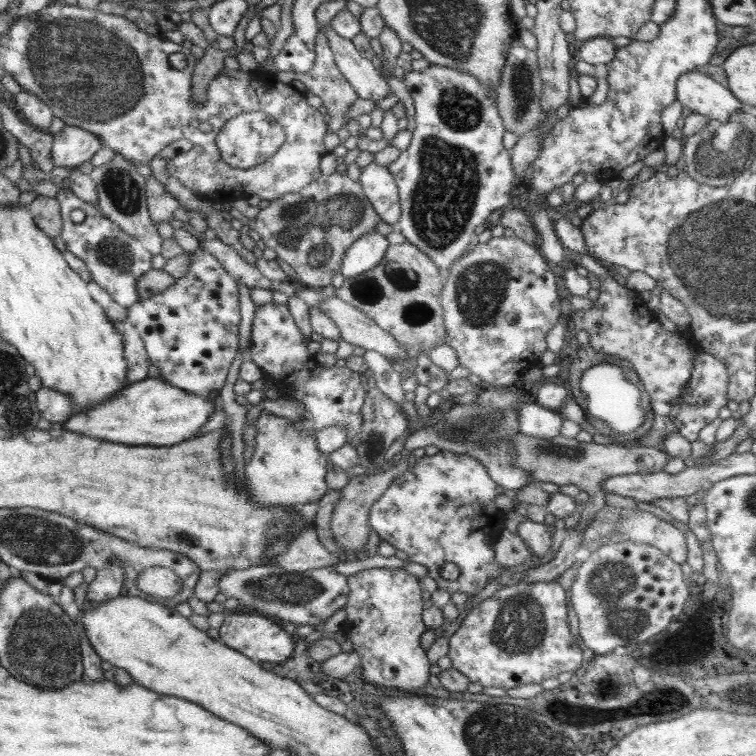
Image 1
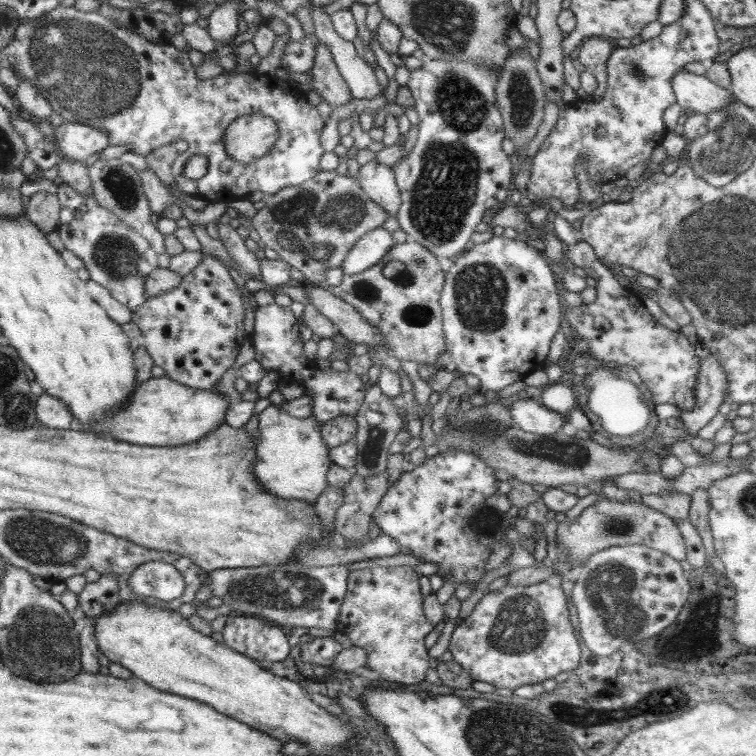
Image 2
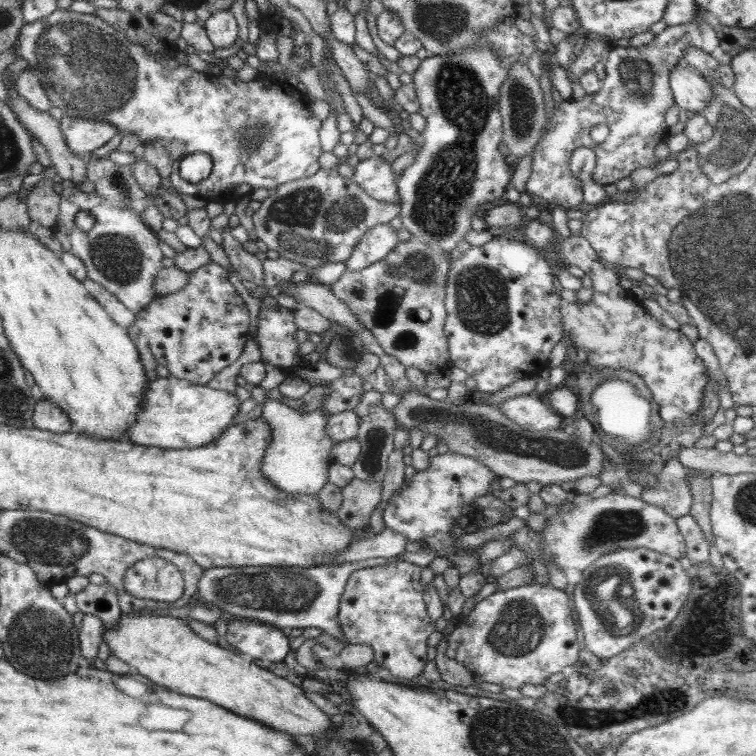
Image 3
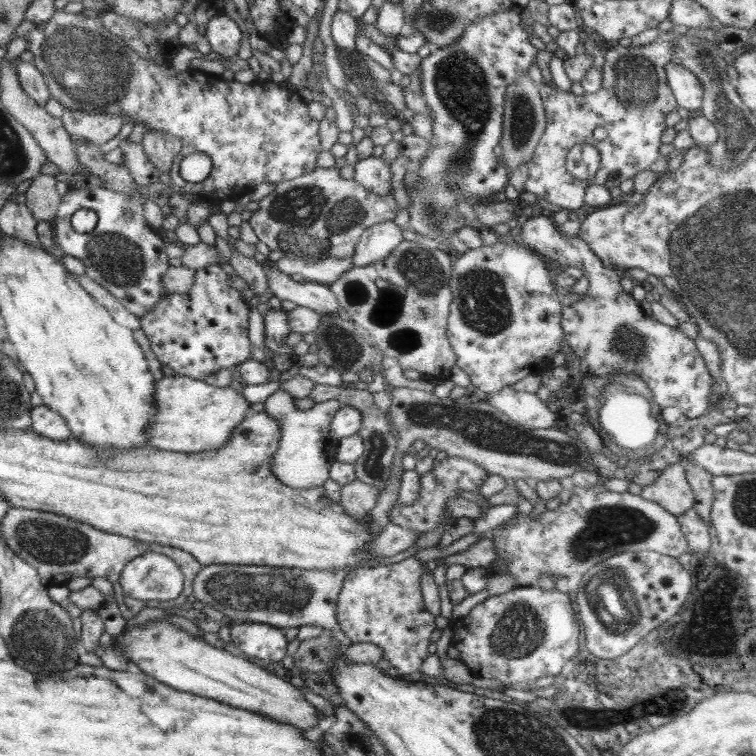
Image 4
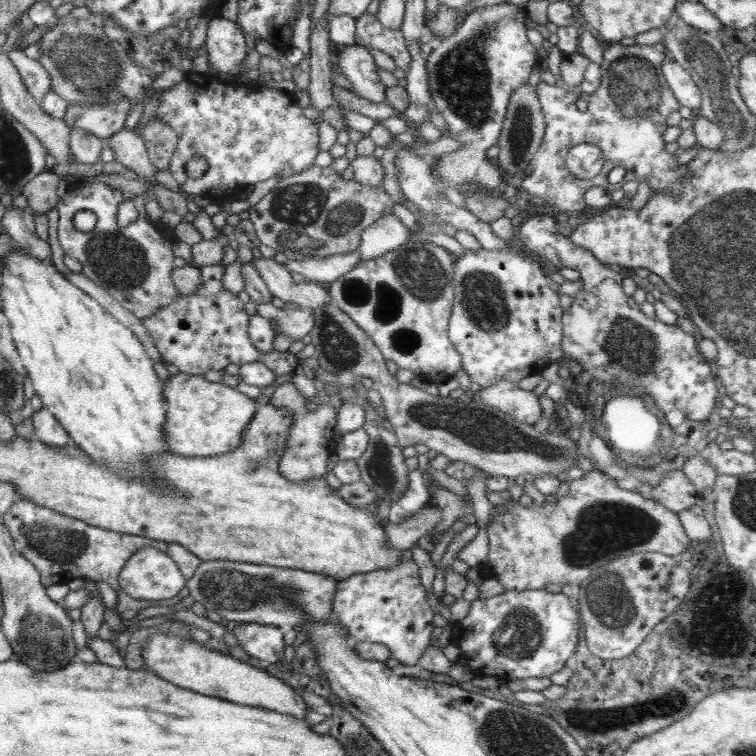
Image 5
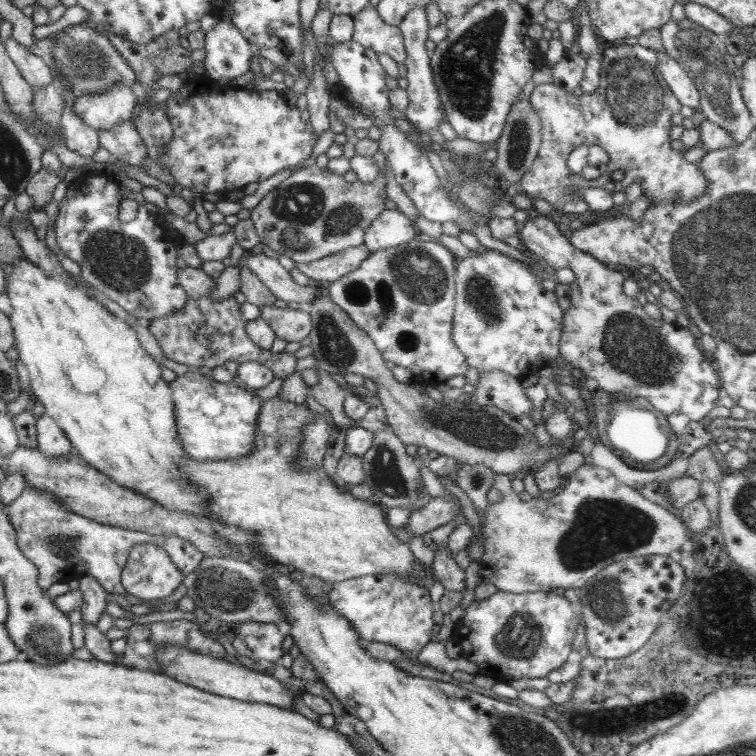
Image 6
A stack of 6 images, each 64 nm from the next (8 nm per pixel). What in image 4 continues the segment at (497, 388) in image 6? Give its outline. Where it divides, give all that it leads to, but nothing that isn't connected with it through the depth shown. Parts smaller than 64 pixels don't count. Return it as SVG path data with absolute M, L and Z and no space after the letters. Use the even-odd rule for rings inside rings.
M511 386L490 393L492 397L488 397L488 402L520 426L542 429L554 427L560 417L557 412L551 412L536 393L516 391Z

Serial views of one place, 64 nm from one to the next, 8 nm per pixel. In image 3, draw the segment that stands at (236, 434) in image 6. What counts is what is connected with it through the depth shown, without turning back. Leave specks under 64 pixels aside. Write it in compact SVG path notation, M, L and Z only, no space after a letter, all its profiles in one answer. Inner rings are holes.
M171 375L167 378L160 377L150 381L144 392L141 411L125 434L132 443L161 449L206 446L217 441L223 430L234 424L233 418L242 405L244 403L228 391L190 383Z

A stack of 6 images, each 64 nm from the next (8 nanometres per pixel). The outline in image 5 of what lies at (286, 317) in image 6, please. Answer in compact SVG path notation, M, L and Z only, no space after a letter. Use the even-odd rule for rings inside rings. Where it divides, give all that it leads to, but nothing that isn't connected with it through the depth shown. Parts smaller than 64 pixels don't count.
M271 302L257 305L257 314L267 318L276 332L282 333L294 341L309 334L315 325L314 315L307 308L276 308Z

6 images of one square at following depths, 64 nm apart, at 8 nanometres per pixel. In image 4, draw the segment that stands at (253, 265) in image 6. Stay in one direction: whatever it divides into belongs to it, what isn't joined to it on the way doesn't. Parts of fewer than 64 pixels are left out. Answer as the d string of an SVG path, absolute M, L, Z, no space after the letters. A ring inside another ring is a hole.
M269 259L264 264L260 263L260 266L266 274L270 290L280 301L293 302L314 310L319 315L343 315L336 296L327 285L309 281L294 282L288 275L280 273Z

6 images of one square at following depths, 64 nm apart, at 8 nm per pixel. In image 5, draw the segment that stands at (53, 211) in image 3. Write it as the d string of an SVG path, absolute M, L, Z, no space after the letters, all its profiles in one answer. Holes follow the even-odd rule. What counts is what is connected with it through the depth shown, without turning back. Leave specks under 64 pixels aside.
M51 170L41 171L23 186L23 195L28 200L28 208L38 214L46 214L59 200L56 188L61 177Z

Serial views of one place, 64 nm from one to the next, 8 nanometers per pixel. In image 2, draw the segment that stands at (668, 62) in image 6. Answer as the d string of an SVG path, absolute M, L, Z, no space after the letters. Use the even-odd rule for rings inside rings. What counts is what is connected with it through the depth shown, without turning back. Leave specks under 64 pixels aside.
M685 69L672 79L673 91L678 103L687 113L710 114L725 108L733 96L704 75Z

